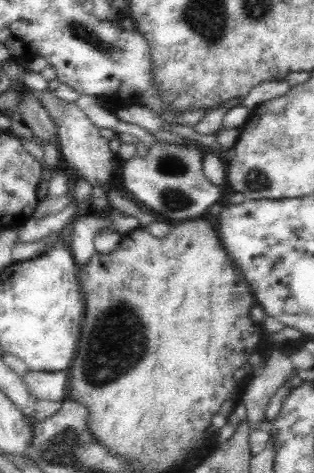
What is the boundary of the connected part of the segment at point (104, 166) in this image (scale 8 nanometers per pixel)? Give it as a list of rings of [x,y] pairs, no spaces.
[[[45,91],[44,93],[38,93],[39,100],[43,107],[47,109],[49,115],[53,119],[53,122],[56,126],[57,136],[59,139],[58,148],[61,150],[61,155],[65,158],[65,161],[68,162],[72,169],[77,171],[78,175],[81,175],[83,179],[86,179],[92,186],[93,185],[102,185],[104,190],[107,192],[107,197],[109,203],[115,207],[115,209],[121,211],[128,216],[133,216],[136,218],[141,218],[142,223],[153,224],[156,221],[156,218],[151,215],[146,216],[143,212],[143,209],[139,207],[139,203],[127,199],[121,191],[117,191],[113,185],[109,184],[110,179],[113,175],[113,158],[116,157],[111,152],[109,148],[108,140],[101,137],[99,133],[99,128],[95,127],[91,121],[87,118],[87,115],[80,111],[76,103],[67,103],[57,97],[51,95],[52,91]]]

